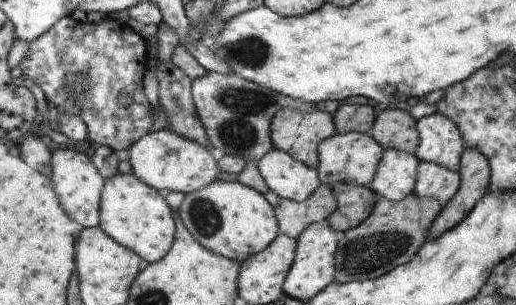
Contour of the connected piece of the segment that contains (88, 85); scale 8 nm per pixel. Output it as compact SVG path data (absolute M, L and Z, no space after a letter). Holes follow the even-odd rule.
M63 17L44 31L40 37L30 42L26 57L20 61L23 78L32 79L43 89L47 101L56 105L59 113L80 117L87 127L88 138L94 143L111 147L114 151L129 147L150 131L155 118L155 110L146 99L143 77L147 70L146 39L127 23L105 18L100 23L80 22L71 17ZM120 93L130 95L130 107L118 105Z

